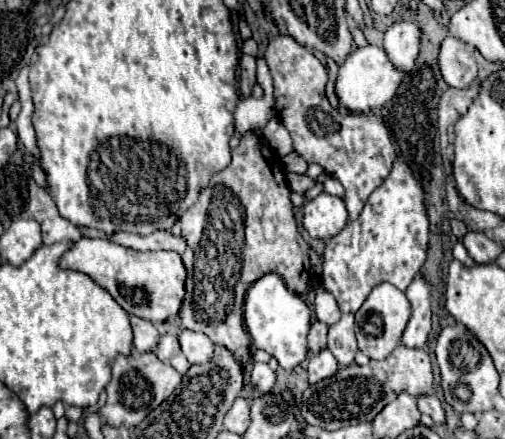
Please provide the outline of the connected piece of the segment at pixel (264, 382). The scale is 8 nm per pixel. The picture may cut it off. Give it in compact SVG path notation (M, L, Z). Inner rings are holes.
M254 363L252 369L252 385L260 391L260 393L270 393L274 387L274 371L266 365L266 363Z

